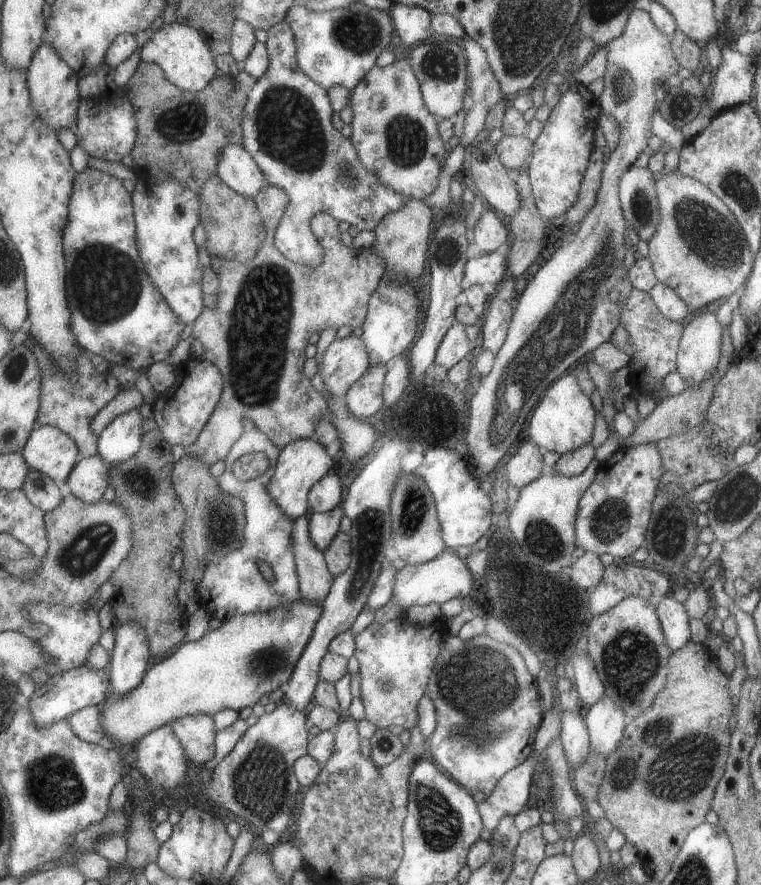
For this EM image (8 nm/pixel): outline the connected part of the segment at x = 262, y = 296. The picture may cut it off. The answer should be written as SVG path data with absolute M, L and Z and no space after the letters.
M265 184L253 200L266 232L261 248L250 261L221 263L219 273L216 274L216 306L213 309L203 307L192 327L193 338L205 348L199 358L212 362L223 377L222 391L211 416L196 441L185 449L185 453L195 455L206 465L224 460L231 445L243 434L242 422L245 419L251 421L279 450L295 439L314 438L315 423L321 419L328 420L330 412L322 396L303 375L306 340L313 332L319 334L321 330L329 327L361 327L368 309L369 297L385 271L383 260L373 250L345 247L339 239L338 221L327 213L314 214L310 220L314 237L323 244L322 261L311 268L293 264L274 245L274 232L288 202L284 190Z

